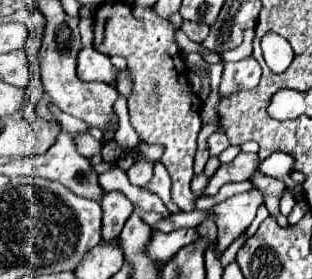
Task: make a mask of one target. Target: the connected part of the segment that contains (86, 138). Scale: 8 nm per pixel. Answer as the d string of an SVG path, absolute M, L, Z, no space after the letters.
M89 133L79 135L79 137L75 139L75 145L77 145L77 151L79 151L81 155L85 155L85 157L91 157L91 155L95 155L95 153L101 151L101 143L95 141Z

